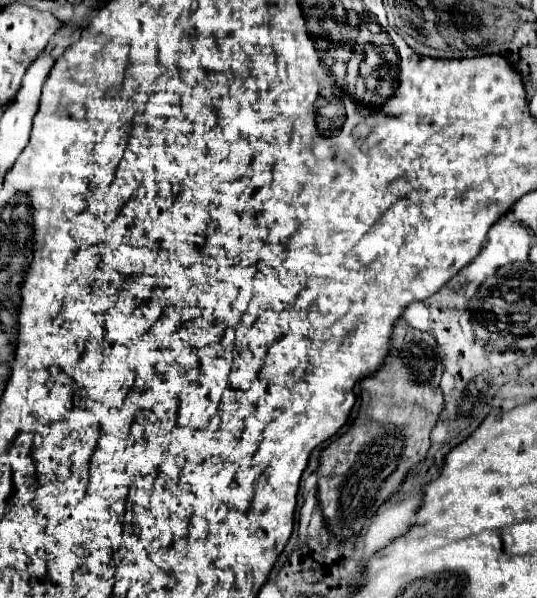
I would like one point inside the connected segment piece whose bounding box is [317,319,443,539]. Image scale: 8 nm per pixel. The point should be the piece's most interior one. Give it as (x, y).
(400, 405)

